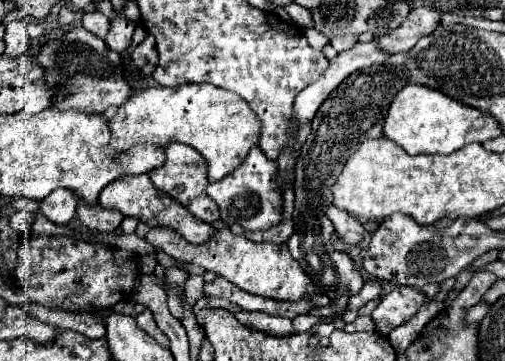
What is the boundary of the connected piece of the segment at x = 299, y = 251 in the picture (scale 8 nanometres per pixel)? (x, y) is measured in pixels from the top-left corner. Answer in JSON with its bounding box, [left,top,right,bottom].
[287,66,409,300]

